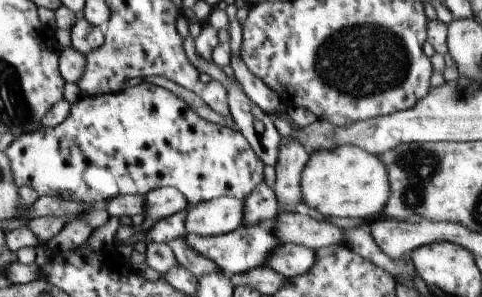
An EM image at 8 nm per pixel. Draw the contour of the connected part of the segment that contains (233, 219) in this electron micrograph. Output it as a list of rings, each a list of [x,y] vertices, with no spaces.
[[[219,197],[200,202],[186,211],[184,227],[188,234],[217,236],[238,229],[244,221],[244,200]]]

